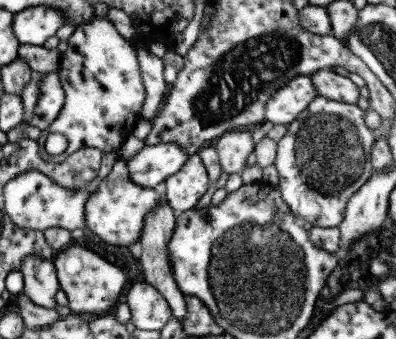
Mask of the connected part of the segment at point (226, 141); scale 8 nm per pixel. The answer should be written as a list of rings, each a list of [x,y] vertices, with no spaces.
[[[229,131],[219,137],[214,149],[220,169],[230,175],[245,167],[245,160],[254,150],[254,144],[249,131]]]

